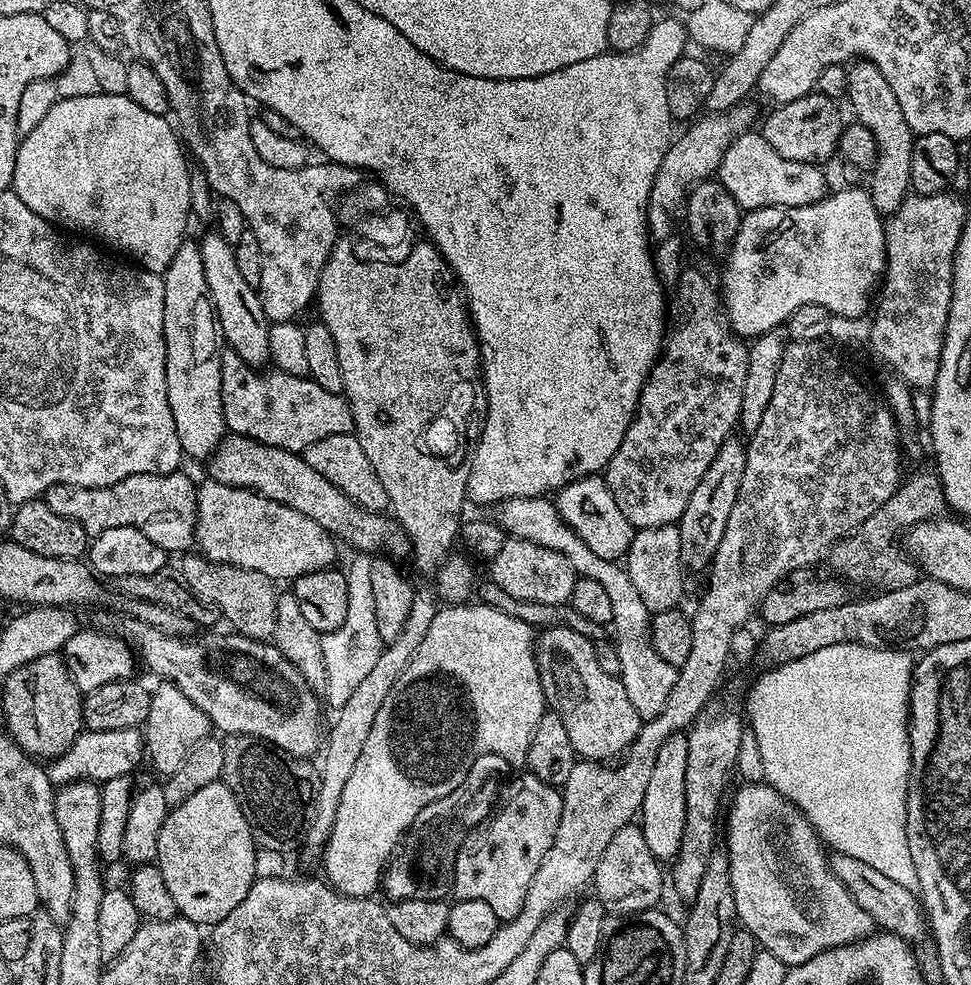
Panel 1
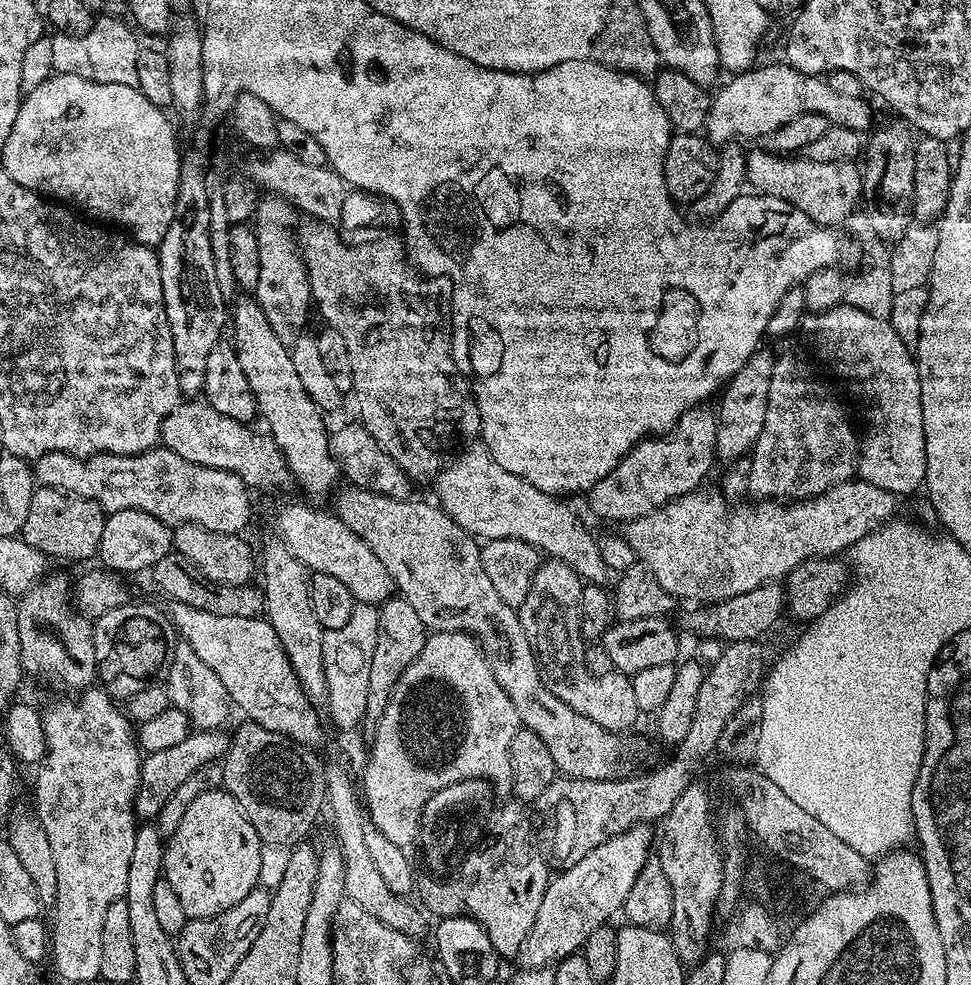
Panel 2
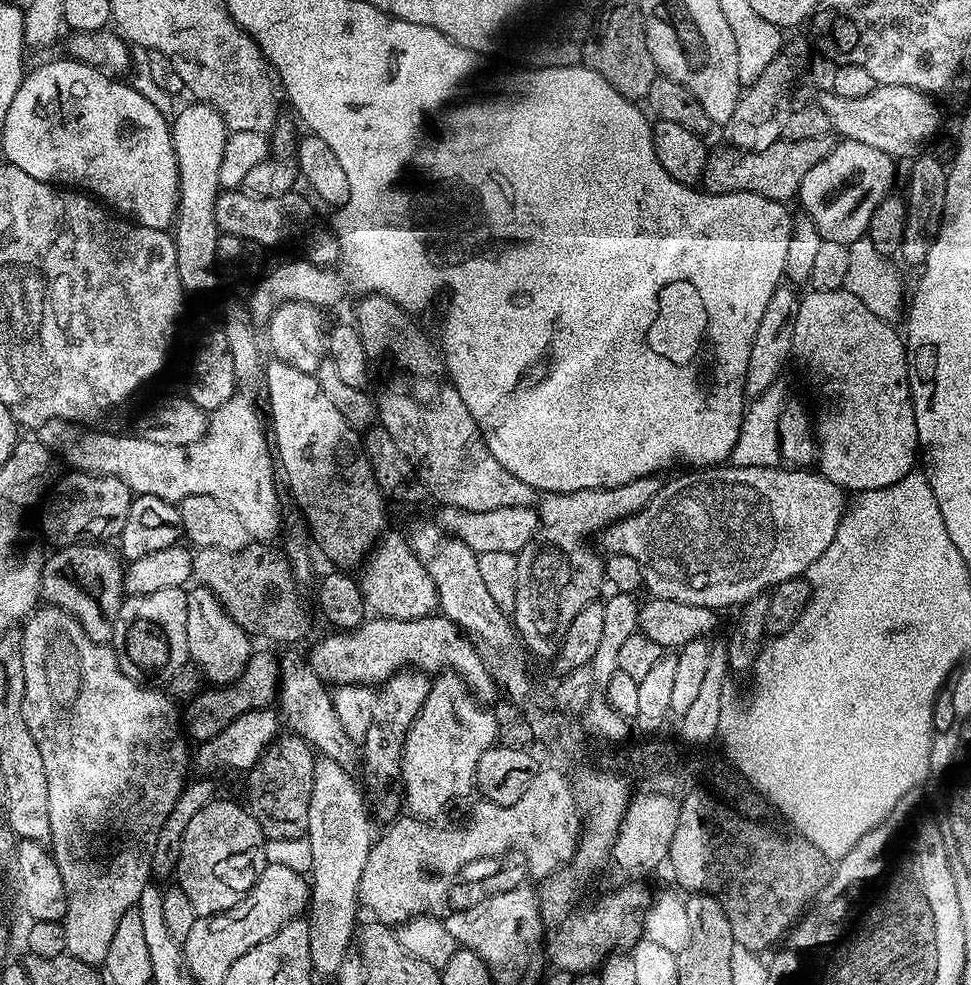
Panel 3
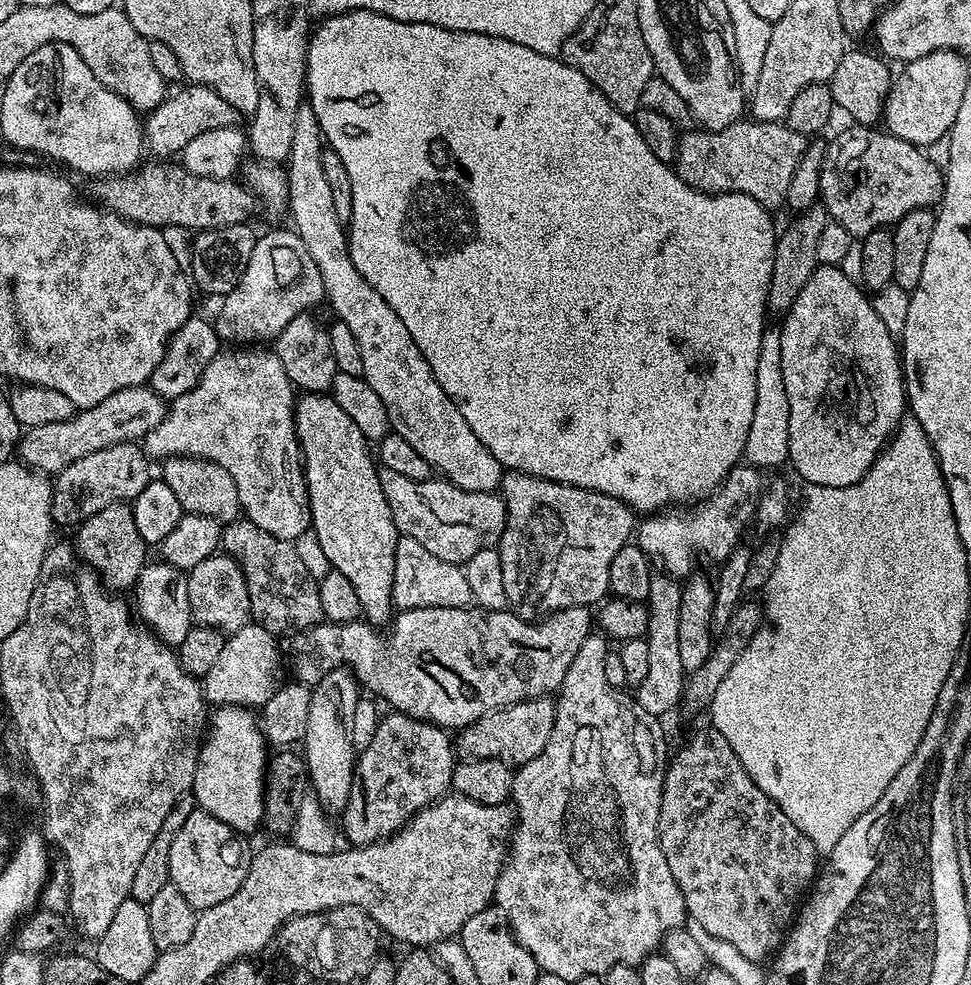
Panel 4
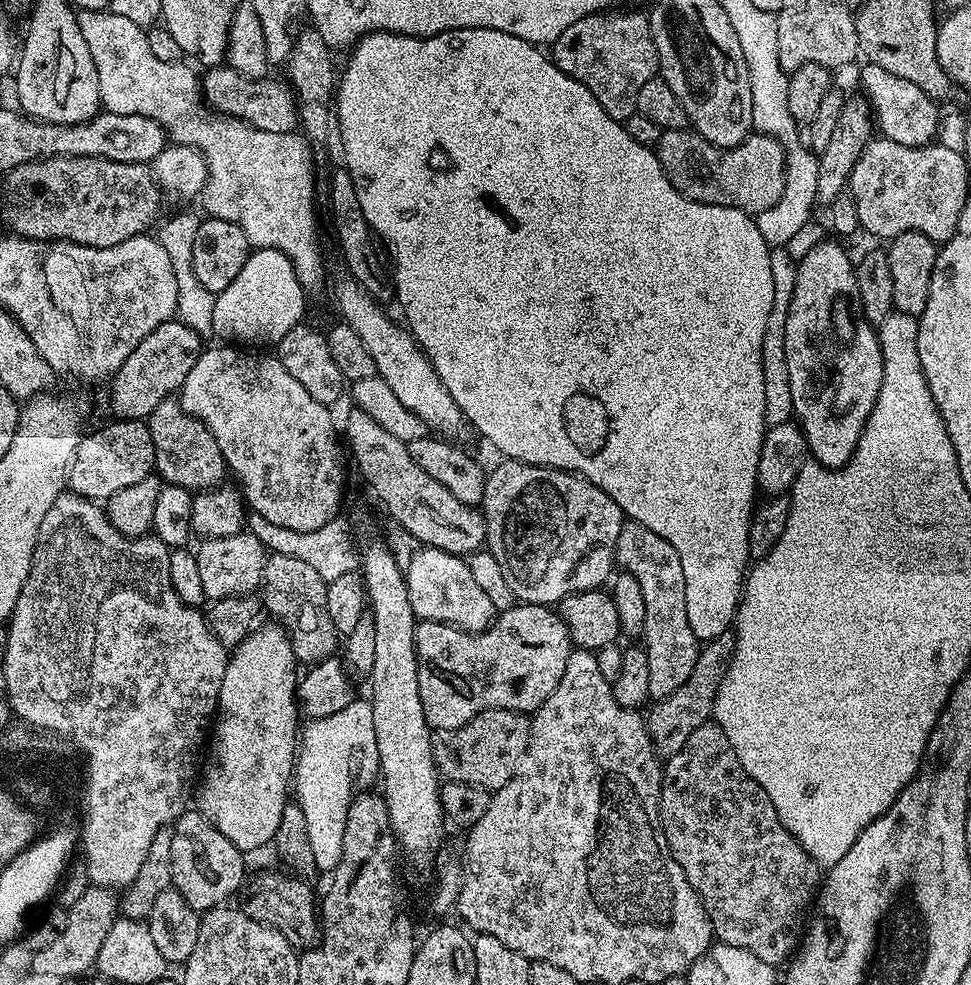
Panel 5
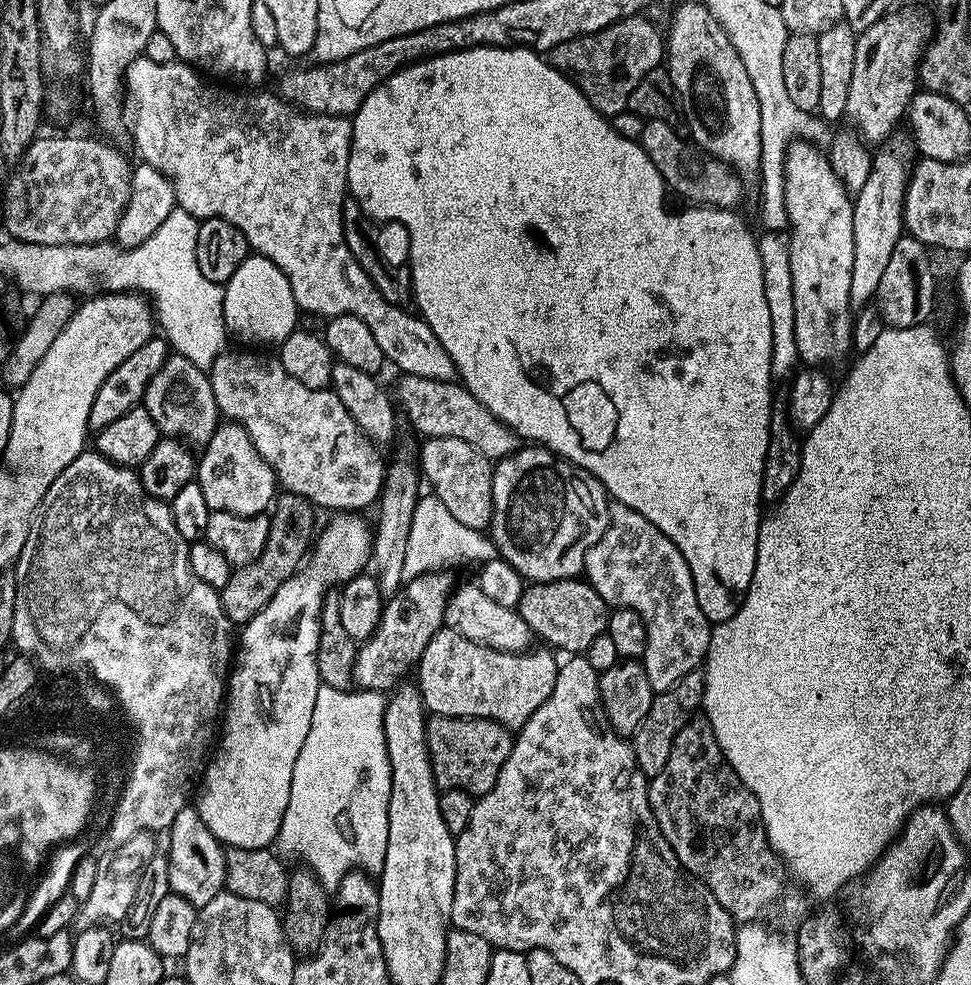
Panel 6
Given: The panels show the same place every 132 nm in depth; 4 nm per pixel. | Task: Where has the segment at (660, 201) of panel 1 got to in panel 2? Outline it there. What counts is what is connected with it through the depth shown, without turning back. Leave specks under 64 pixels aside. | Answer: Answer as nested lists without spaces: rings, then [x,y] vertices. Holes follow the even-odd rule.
[[[787,62],[779,63],[761,63],[747,72],[735,73],[715,89],[717,92],[711,97],[708,117],[703,126],[706,138],[712,145],[756,140],[759,136],[771,137],[778,126],[786,126],[786,122],[802,114],[822,114],[829,125],[846,126],[858,134],[867,133],[873,127],[872,112],[863,95],[858,98],[843,96],[828,85],[824,76],[807,76],[794,70]]]

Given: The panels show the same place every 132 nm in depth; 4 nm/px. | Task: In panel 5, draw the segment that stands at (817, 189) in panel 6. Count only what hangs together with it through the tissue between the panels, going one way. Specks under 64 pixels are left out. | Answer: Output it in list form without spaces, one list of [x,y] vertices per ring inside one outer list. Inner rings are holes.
[[[835,239],[824,240],[821,244],[816,244],[804,257],[800,256],[797,268],[797,281],[794,282],[793,297],[790,300],[789,314],[786,317],[785,328],[785,350],[787,373],[790,376],[791,397],[793,398],[793,412],[795,423],[800,425],[804,431],[804,437],[808,443],[808,450],[811,459],[817,464],[821,464],[824,468],[840,468],[846,462],[850,462],[850,458],[854,454],[854,450],[858,446],[858,438],[862,436],[862,430],[866,426],[866,422],[870,418],[870,410],[874,410],[874,402],[876,401],[877,385],[864,384],[864,368],[860,364],[856,364],[856,360],[852,357],[852,308],[854,312],[854,304],[850,297],[854,292],[854,264],[850,259],[848,261],[848,252]]]

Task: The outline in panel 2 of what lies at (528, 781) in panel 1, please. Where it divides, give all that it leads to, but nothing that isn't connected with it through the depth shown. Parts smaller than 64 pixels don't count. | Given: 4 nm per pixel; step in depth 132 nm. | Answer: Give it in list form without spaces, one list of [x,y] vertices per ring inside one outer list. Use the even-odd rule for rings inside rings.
[[[471,851],[459,865],[456,878],[446,882],[428,880],[419,877],[416,882],[416,898],[419,905],[427,915],[436,916],[441,920],[446,917],[471,916],[473,920],[484,927],[494,950],[502,958],[519,957],[524,949],[526,938],[534,926],[534,918],[538,918],[538,910],[542,906],[542,898],[548,889],[550,879],[549,865],[542,865],[539,861],[531,861],[524,857],[510,855],[502,856],[501,853],[485,853],[478,856]]]

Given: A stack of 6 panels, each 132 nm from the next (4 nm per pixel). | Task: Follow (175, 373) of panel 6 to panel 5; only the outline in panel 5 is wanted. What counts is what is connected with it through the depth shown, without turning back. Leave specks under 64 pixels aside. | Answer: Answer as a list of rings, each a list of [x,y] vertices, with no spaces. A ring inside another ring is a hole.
[[[169,398],[161,402],[146,420],[150,438],[154,442],[156,455],[155,471],[164,484],[173,484],[187,488],[195,494],[206,488],[215,488],[226,476],[226,465],[214,434],[197,416],[185,412],[179,399]]]

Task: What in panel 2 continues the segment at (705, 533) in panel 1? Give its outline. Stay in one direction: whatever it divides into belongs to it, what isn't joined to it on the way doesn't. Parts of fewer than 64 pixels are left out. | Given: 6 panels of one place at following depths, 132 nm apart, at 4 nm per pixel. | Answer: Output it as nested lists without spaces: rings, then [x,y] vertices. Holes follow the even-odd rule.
[[[756,351],[719,393],[720,408],[715,409],[717,461],[735,462],[747,457],[758,442],[758,434],[762,434],[762,425],[766,422],[766,402],[770,398],[770,374],[774,374],[776,361],[773,353],[764,351]]]

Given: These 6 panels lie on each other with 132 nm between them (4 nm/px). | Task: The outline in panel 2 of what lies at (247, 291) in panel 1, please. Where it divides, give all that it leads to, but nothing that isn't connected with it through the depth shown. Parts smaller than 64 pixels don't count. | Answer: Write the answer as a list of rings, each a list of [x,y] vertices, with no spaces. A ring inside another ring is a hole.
[[[240,294],[234,303],[230,308],[230,339],[242,365],[242,374],[246,374],[248,388],[256,399],[259,419],[268,423],[267,431],[278,450],[282,450],[298,488],[300,484],[301,490],[312,496],[324,496],[328,491],[329,495],[337,487],[336,476],[341,471],[332,454],[330,428],[324,425],[325,413],[306,394],[290,362],[289,345],[274,334],[274,326],[270,326],[259,302],[251,295]]]

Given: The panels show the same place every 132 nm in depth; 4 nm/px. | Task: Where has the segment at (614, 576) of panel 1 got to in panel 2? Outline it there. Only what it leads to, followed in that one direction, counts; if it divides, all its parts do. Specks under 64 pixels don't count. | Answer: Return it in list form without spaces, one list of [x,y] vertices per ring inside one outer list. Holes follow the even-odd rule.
[[[472,442],[453,464],[445,463],[434,478],[440,508],[464,531],[481,541],[518,538],[539,548],[545,557],[566,562],[580,575],[581,581],[592,582],[598,568],[598,540],[567,508],[563,499],[538,490],[538,486],[502,470],[483,442]]]

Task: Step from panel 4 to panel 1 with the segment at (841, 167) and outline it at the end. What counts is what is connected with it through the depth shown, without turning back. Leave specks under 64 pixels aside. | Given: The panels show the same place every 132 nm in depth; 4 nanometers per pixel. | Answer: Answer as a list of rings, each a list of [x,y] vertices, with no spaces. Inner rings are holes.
[[[745,130],[726,150],[718,169],[718,179],[741,210],[753,208],[797,208],[823,200],[829,195],[828,180],[819,164],[790,162],[782,158],[759,132]]]

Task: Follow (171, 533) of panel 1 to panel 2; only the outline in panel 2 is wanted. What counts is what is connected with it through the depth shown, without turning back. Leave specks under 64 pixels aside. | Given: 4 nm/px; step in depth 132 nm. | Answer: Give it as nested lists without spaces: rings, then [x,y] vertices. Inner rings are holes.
[[[157,446],[147,452],[139,452],[133,456],[99,452],[96,456],[71,456],[65,452],[47,452],[34,462],[34,480],[39,487],[57,488],[70,496],[81,496],[97,500],[105,513],[117,512],[123,508],[146,510],[146,514],[154,514],[154,518],[163,524],[197,524],[206,530],[240,534],[245,530],[248,519],[252,516],[252,500],[247,484],[238,478],[238,474],[226,470],[214,470],[206,466],[194,466],[194,462],[186,462],[186,458],[178,458],[168,448]]]

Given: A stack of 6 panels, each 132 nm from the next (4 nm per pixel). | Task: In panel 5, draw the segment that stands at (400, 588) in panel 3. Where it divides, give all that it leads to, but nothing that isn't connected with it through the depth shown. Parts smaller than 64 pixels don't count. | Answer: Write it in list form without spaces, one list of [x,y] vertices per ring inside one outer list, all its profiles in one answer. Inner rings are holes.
[[[427,546],[417,547],[404,573],[404,581],[417,621],[433,620],[460,628],[463,632],[485,632],[498,615],[494,602],[490,602],[470,575],[470,566],[463,556]]]

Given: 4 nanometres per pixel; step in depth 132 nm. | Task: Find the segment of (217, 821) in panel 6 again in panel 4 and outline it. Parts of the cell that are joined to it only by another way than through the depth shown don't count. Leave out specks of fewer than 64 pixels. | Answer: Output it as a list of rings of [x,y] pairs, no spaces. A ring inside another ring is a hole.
[[[238,705],[217,707],[211,713],[210,723],[200,746],[190,793],[196,799],[199,811],[214,814],[218,822],[226,822],[226,826],[241,834],[249,834],[256,827],[259,829],[264,819],[264,788],[269,761],[270,748],[264,739],[264,729],[258,723],[257,713],[251,707]]]

